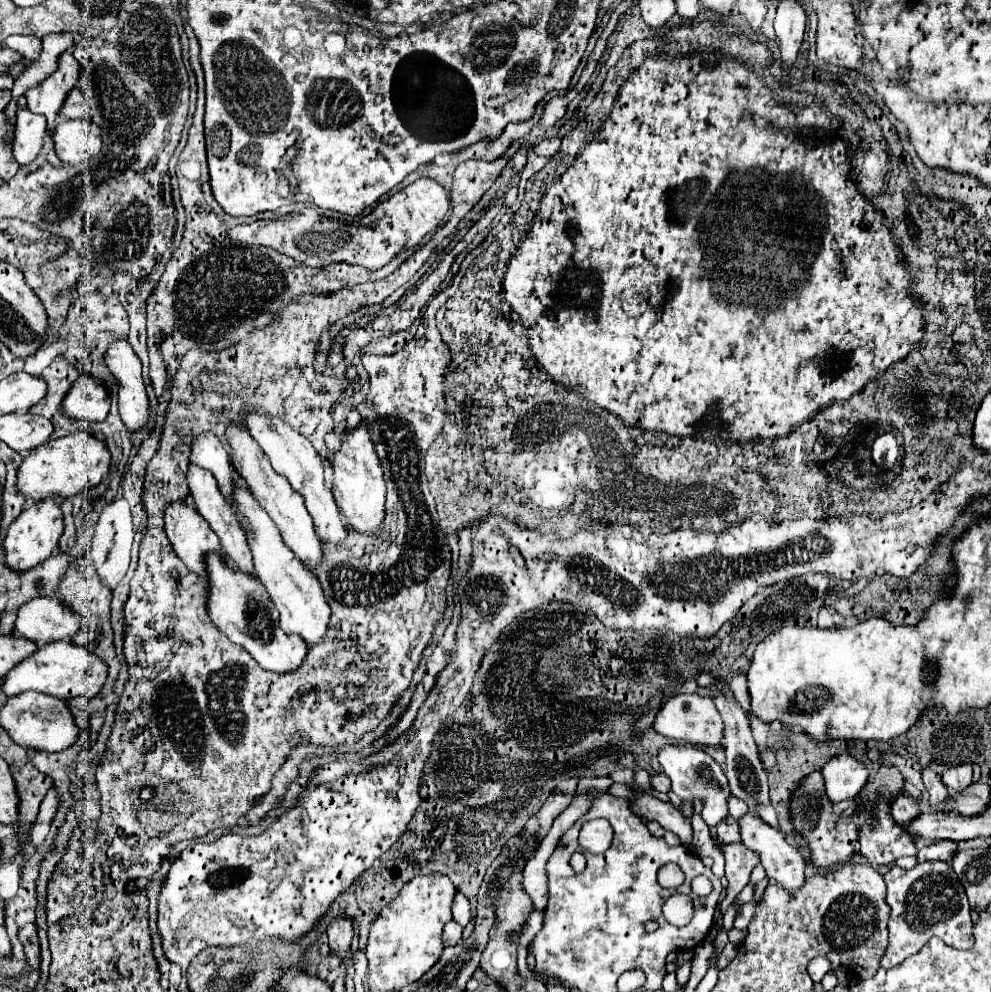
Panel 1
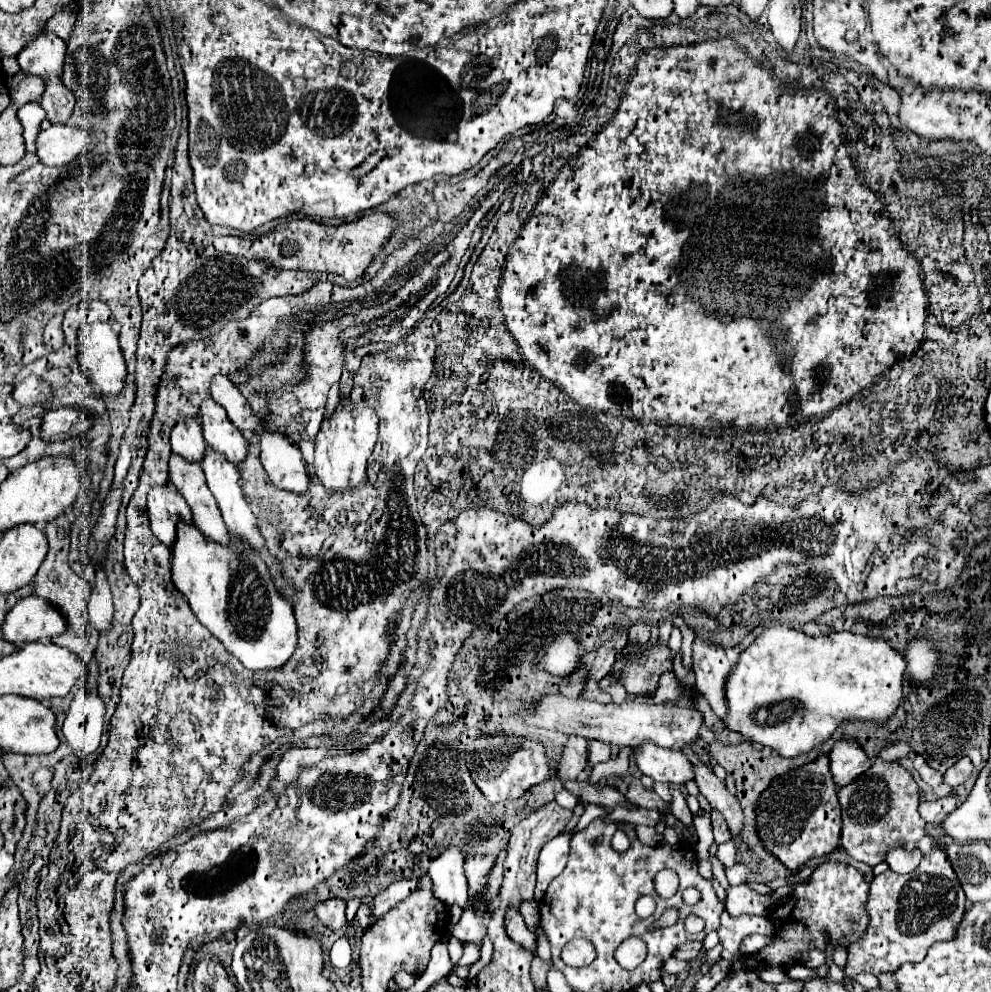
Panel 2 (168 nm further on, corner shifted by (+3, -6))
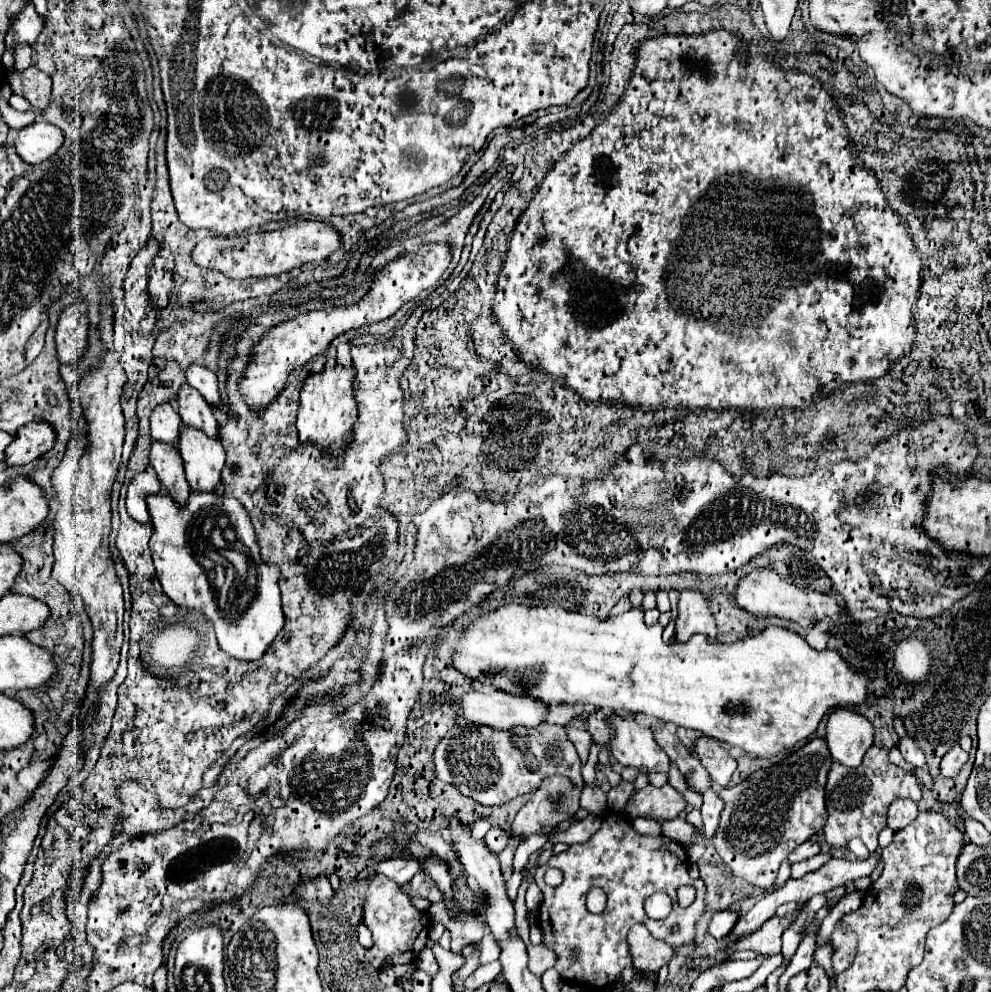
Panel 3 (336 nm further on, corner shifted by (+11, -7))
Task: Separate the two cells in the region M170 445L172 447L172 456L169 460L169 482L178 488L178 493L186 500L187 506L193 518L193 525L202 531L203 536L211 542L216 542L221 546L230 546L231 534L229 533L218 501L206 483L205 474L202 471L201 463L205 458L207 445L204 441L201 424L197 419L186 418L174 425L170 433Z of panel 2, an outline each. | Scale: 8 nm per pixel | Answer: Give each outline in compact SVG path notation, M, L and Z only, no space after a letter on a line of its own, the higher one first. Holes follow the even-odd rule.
M186 418L177 422L170 433L170 445L172 452L186 462L202 463L207 445L199 421Z
M172 453L169 460L169 482L178 488L178 493L186 500L192 514L193 525L202 531L203 536L211 542L216 542L218 545L230 546L231 534L222 519L218 501L215 500L214 494L212 494L206 483L201 463L186 462L177 454Z

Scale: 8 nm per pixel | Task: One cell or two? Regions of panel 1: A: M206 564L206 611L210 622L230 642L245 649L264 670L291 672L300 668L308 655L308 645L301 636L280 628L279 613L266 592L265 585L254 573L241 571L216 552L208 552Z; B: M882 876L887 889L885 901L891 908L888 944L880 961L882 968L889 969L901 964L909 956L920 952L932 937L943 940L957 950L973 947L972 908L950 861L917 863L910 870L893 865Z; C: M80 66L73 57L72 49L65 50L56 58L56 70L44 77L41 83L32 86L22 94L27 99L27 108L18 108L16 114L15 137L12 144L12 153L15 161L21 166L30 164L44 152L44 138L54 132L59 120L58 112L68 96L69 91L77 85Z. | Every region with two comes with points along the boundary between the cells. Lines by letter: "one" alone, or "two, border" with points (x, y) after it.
A: one
B: one
C: two, border (26, 108), (42, 115), (50, 133)

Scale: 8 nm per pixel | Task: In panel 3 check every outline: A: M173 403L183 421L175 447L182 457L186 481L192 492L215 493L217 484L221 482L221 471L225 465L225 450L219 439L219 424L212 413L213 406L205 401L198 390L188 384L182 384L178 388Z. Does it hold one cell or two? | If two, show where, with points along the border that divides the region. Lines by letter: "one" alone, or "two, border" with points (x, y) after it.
A: two, border (183, 424), (188, 423), (203, 430), (209, 436), (218, 438)

